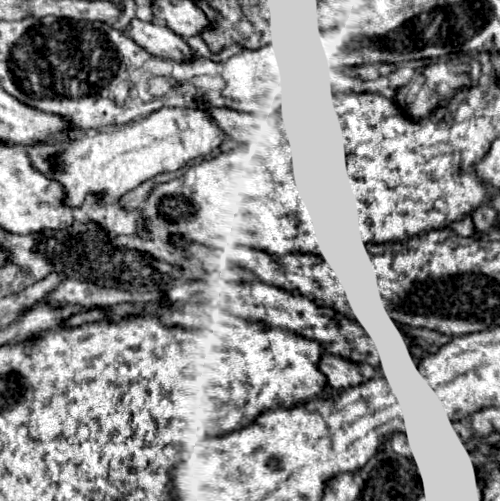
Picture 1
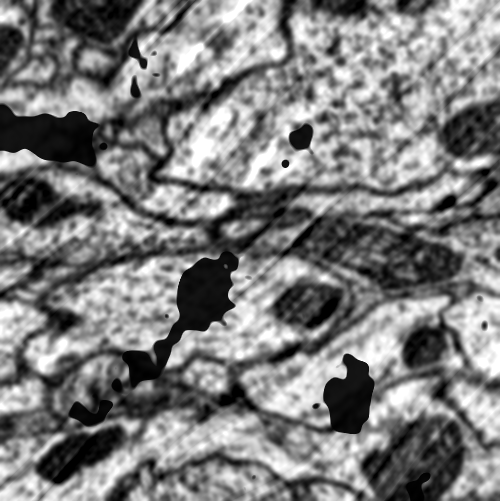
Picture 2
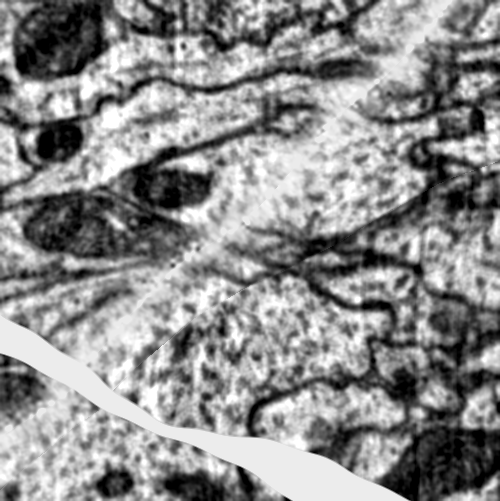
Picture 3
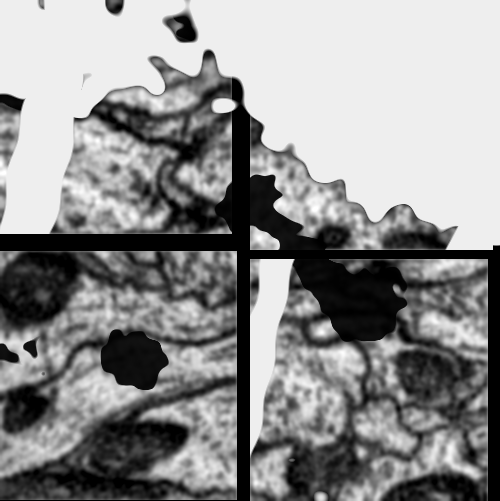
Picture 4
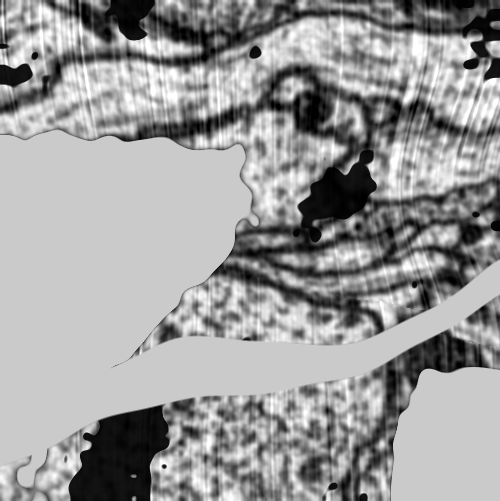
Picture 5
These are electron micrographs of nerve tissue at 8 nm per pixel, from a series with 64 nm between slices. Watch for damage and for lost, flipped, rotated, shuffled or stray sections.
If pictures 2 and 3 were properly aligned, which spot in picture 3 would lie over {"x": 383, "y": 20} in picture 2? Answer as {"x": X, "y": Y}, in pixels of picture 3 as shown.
{"x": 138, "y": 466}

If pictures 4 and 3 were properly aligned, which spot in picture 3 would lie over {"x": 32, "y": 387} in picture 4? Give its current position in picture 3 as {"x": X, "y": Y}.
{"x": 64, "y": 123}

